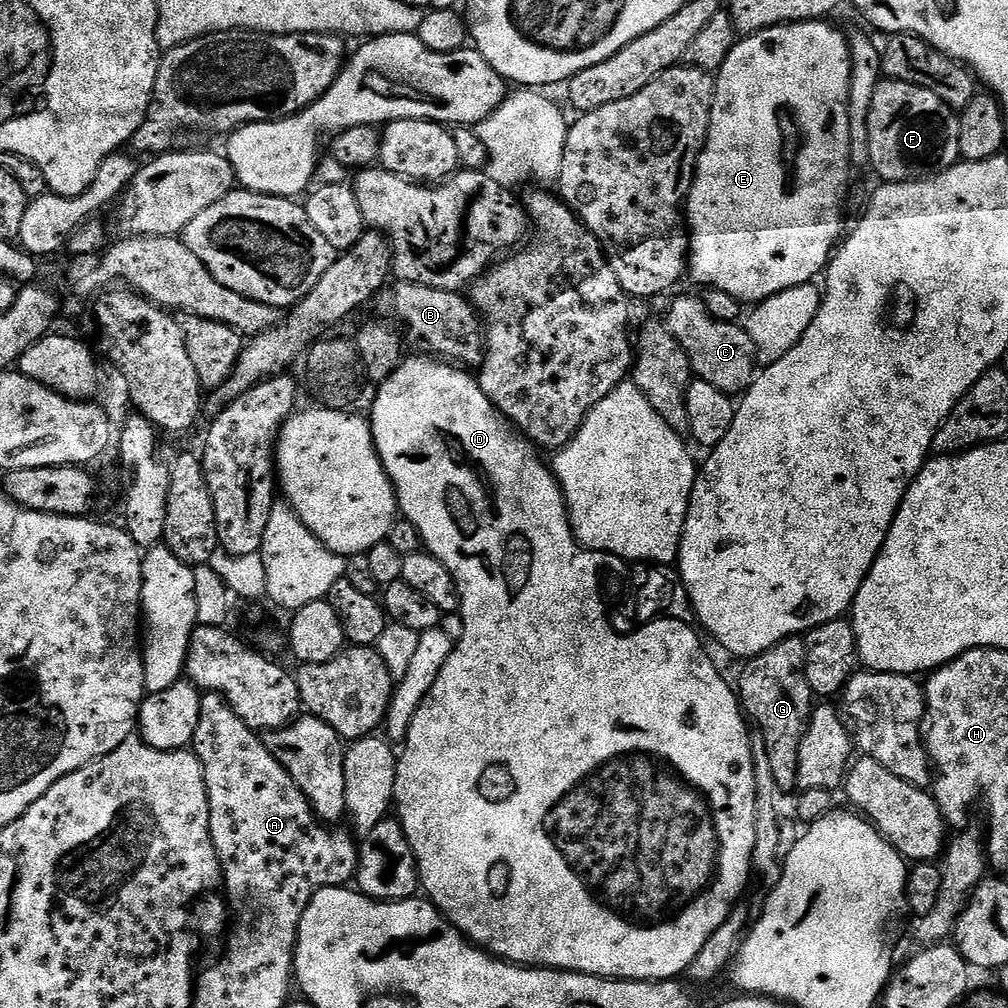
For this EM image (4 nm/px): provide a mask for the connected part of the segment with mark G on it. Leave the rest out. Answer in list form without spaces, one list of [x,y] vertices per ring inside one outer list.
[[[791,636],[778,642],[778,646],[751,657],[745,664],[748,665],[740,672],[738,699],[747,719],[760,727],[758,734],[766,742],[774,782],[778,782],[781,793],[788,794],[798,784],[800,747],[814,707],[810,682],[806,678],[806,646],[801,637]]]

